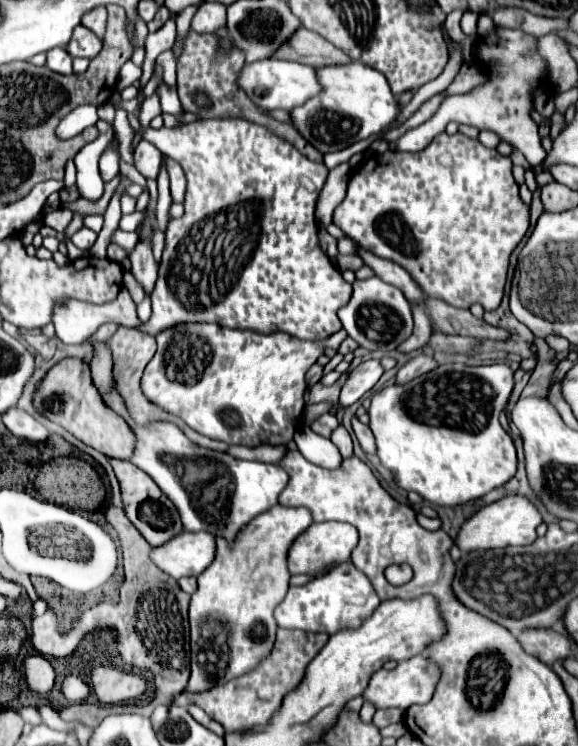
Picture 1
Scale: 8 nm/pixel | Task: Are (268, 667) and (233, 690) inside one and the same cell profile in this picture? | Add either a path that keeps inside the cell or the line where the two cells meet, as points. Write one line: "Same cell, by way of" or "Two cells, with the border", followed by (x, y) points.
Same cell, by way of (252, 687)

